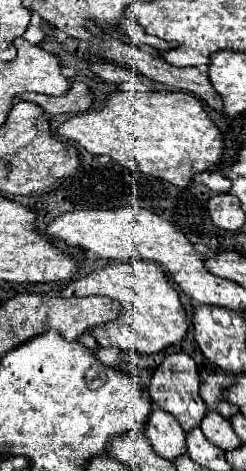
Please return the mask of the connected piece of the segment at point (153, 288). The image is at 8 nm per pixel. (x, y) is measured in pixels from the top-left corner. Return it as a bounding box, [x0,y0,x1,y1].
[62,262,188,354]

